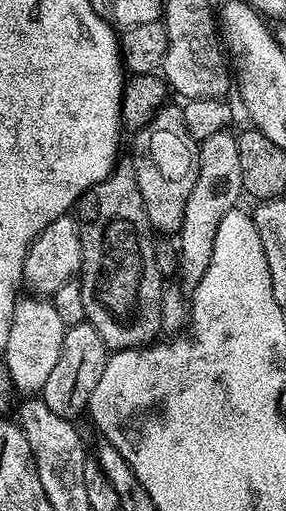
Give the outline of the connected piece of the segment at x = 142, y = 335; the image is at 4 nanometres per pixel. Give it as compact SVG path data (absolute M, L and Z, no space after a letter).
M129 161L116 162L110 175L106 175L104 179L97 185L93 185L83 194L77 204L77 222L79 225L79 236L81 237L81 249L83 250L83 260L79 266L79 274L77 282L81 289L81 302L85 305L85 313L83 318L89 325L93 325L93 329L97 329L97 333L101 333L101 341L105 341L105 345L112 352L124 351L125 349L133 349L134 347L148 346L160 338L162 321L161 321L161 301L162 293L165 286L165 277L157 269L157 261L155 260L155 241L156 236L151 229L151 222L145 213L145 201L141 201L141 189L137 189L137 177L133 165Z

